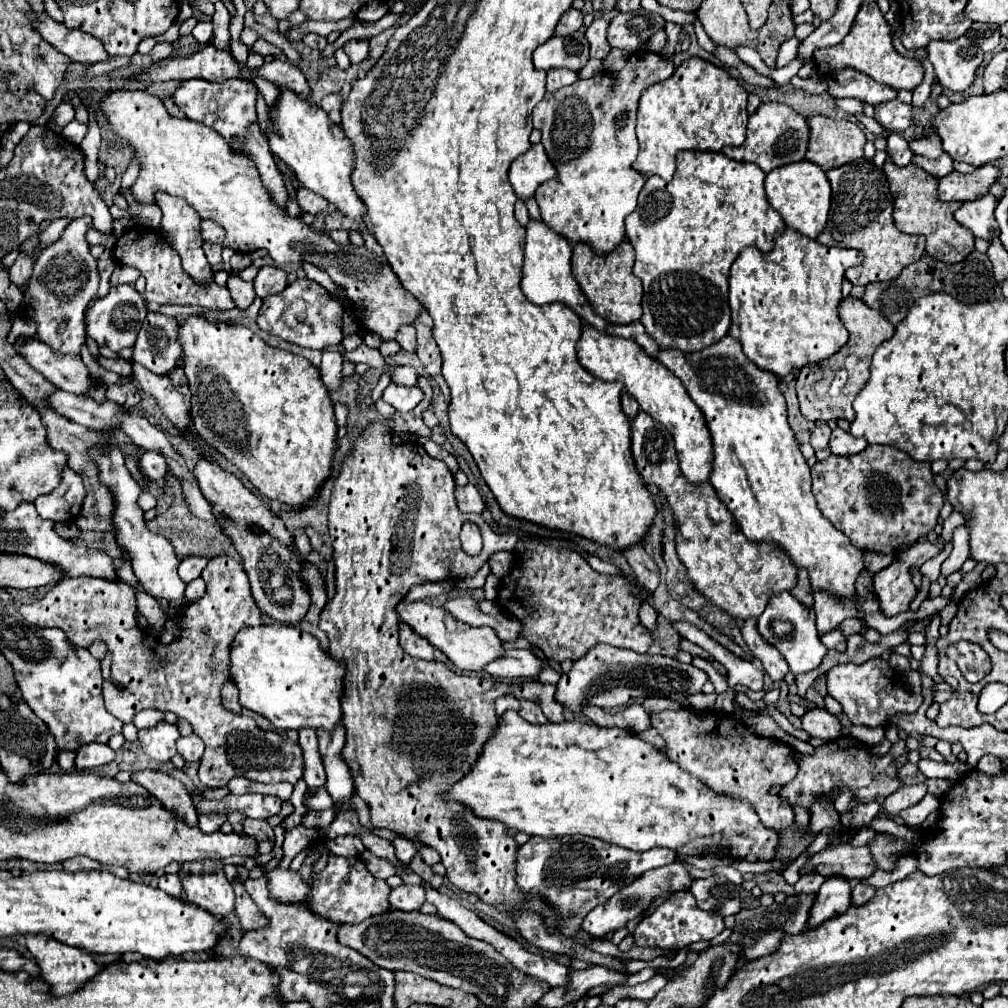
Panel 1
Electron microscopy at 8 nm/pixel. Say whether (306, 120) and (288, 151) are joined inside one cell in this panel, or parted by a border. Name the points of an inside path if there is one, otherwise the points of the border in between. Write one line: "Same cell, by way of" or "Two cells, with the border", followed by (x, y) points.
Same cell, by way of (293, 149)

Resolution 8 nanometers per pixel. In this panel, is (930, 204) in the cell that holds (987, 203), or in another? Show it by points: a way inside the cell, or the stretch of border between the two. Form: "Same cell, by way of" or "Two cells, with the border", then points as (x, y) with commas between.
Two cells, with the border (962, 202), (961, 208), (955, 211), (954, 216), (955, 219), (961, 225), (963, 225), (963, 227), (969, 229), (969, 231), (973, 234), (974, 238)

